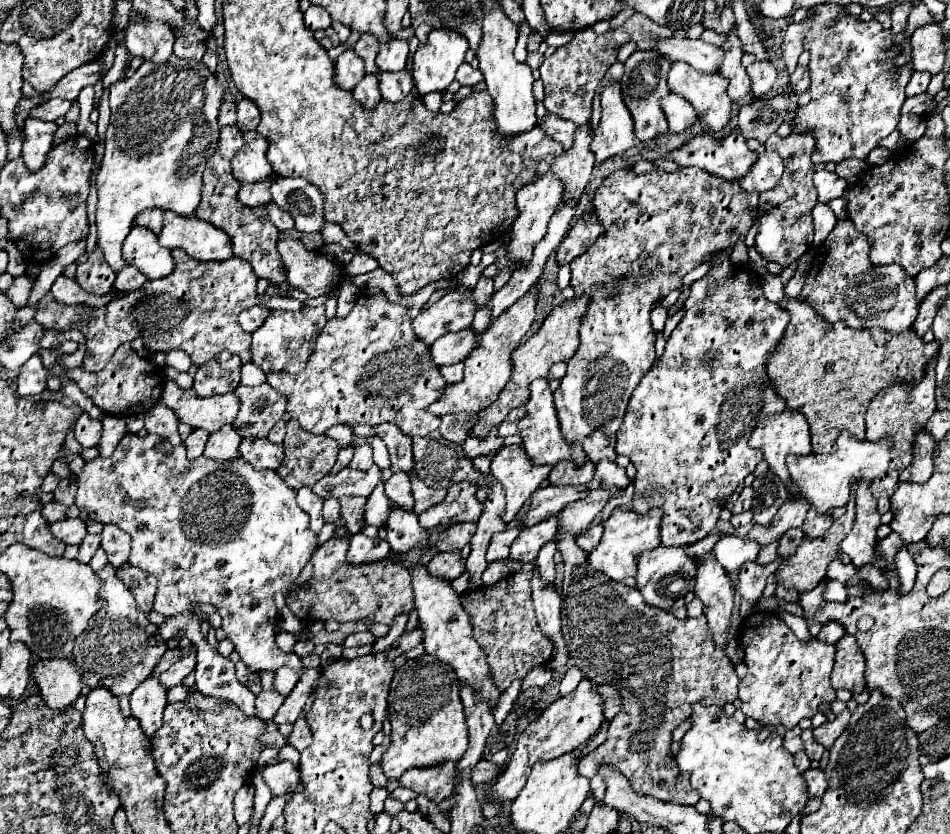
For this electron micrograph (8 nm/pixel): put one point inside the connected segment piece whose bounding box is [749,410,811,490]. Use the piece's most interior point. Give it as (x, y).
(787, 433)

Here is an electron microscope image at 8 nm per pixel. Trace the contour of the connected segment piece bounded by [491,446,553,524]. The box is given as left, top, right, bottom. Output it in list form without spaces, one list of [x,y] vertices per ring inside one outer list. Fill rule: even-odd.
[[[503,446],[491,460],[491,474],[503,486],[507,508],[501,514],[503,522],[511,522],[523,502],[549,476],[553,466],[533,466],[517,446]]]

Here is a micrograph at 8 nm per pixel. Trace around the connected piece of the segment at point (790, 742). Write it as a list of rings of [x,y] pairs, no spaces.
[[[795,726],[795,728],[791,728],[791,730],[785,732],[785,736],[783,736],[783,746],[785,746],[791,754],[797,754],[797,752],[803,750],[801,728],[799,728],[799,726]]]

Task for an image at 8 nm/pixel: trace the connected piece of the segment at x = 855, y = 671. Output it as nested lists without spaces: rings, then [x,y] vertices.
[[[845,634],[835,646],[837,652],[835,652],[835,666],[831,672],[831,686],[835,690],[843,688],[853,694],[861,694],[865,688],[865,678],[863,678],[865,658],[855,638]]]

